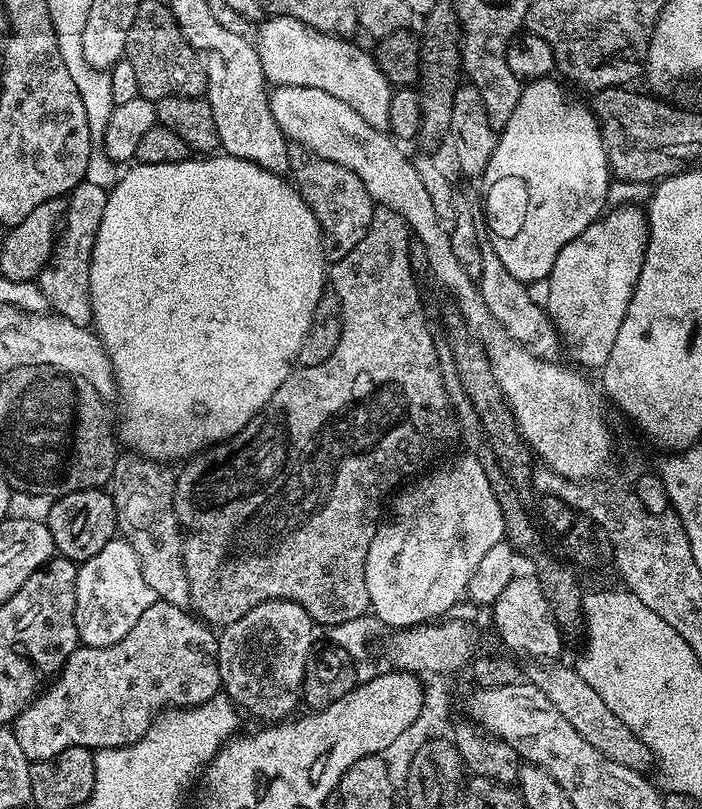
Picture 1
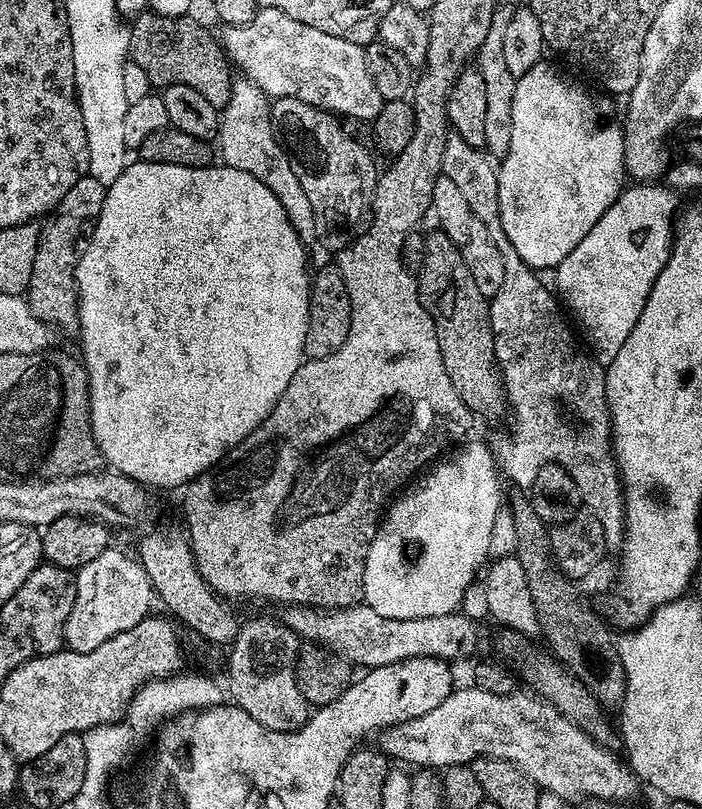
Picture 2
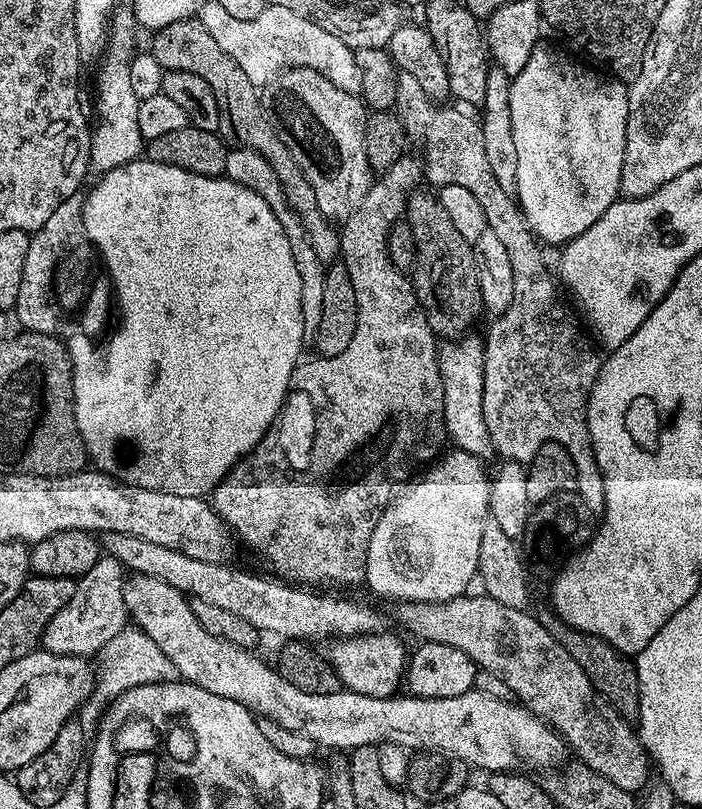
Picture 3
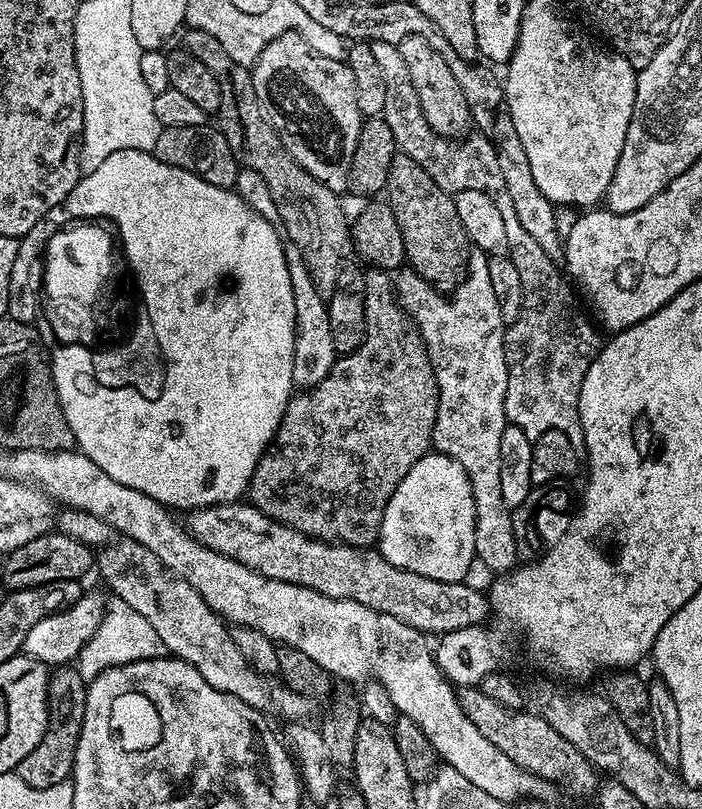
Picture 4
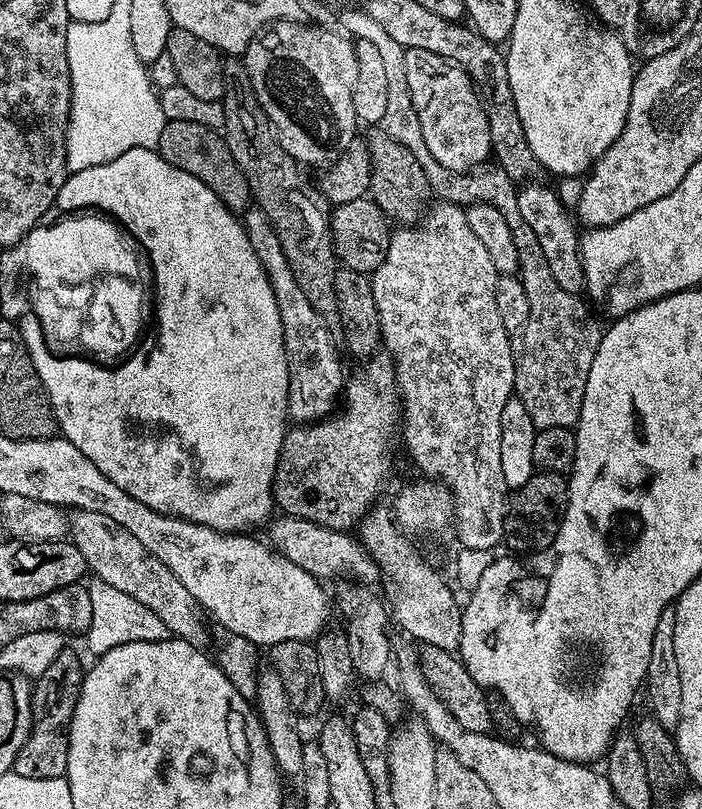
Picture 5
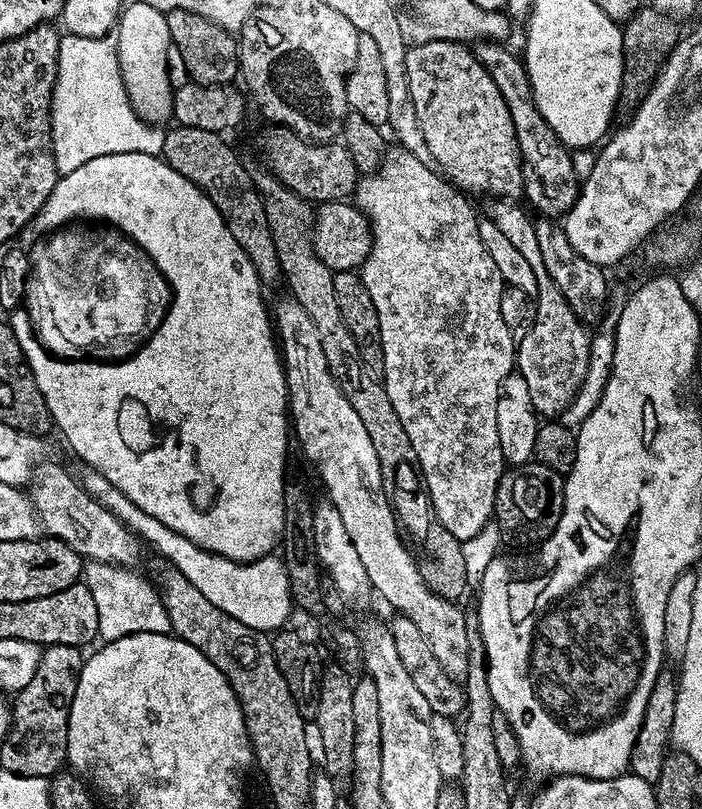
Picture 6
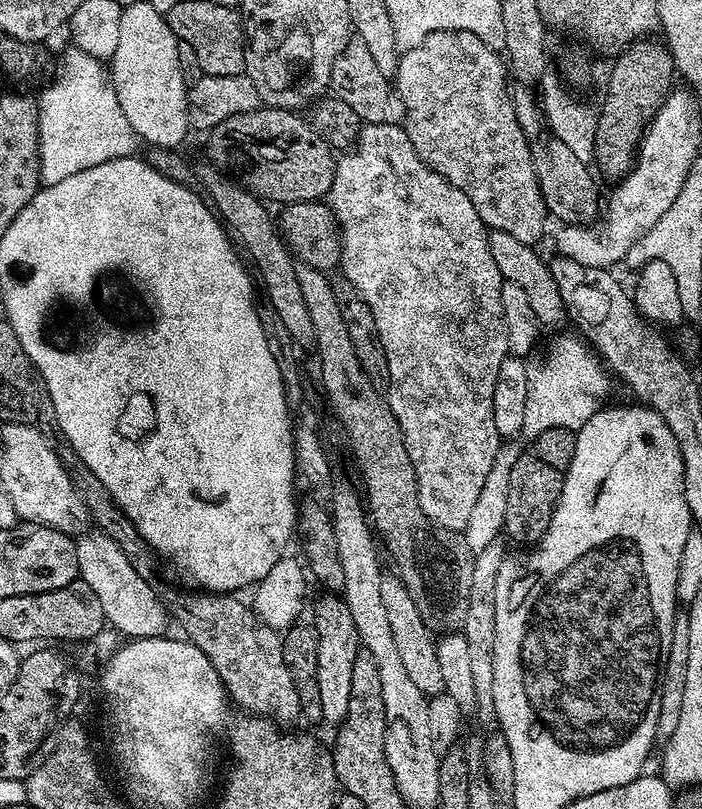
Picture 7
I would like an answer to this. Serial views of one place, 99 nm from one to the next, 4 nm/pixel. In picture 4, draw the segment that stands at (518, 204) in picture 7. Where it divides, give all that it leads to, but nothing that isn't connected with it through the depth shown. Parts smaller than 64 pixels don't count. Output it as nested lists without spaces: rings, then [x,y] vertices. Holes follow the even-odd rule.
[[[411,36],[398,45],[402,54],[402,62],[410,70],[410,82],[414,82],[414,90],[418,90],[418,102],[422,106],[422,114],[426,114],[426,122],[440,136],[460,138],[469,131],[472,115],[466,106],[466,94],[462,94],[462,86],[458,86],[458,78],[450,74],[450,66],[422,38]]]

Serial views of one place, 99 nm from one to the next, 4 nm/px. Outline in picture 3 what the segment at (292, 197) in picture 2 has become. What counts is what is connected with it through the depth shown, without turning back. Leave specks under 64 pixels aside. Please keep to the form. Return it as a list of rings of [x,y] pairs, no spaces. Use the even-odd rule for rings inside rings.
[[[233,147],[226,158],[224,176],[229,180],[238,182],[238,186],[246,186],[246,190],[254,190],[261,198],[266,198],[266,206],[274,210],[274,218],[278,218],[282,230],[286,230],[286,242],[290,242],[290,251],[294,253],[294,262],[298,266],[298,278],[302,278],[302,322],[305,329],[314,330],[322,320],[322,293],[326,282],[324,281],[325,261],[314,254],[314,246],[310,242],[310,234],[306,234],[306,226],[302,218],[286,200],[282,190],[282,182],[278,182],[278,174],[274,174],[274,166],[266,162],[262,154],[249,148]]]

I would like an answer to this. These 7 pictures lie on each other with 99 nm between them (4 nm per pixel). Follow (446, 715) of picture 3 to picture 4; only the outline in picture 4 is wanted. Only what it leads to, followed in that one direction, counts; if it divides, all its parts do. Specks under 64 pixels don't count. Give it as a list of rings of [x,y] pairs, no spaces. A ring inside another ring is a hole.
[[[127,538],[106,544],[98,552],[98,572],[99,568],[101,578],[113,588],[114,596],[150,620],[162,638],[166,652],[194,666],[194,670],[198,670],[214,690],[234,694],[234,698],[246,702],[246,706],[256,708],[269,717],[276,715],[292,720],[288,722],[307,721],[304,719],[311,714],[313,701],[287,688],[283,680],[263,676],[250,667],[246,658],[238,654],[229,625],[216,615],[190,582],[175,576],[165,564],[154,558],[154,554],[150,554],[150,550],[146,550],[146,546]]]

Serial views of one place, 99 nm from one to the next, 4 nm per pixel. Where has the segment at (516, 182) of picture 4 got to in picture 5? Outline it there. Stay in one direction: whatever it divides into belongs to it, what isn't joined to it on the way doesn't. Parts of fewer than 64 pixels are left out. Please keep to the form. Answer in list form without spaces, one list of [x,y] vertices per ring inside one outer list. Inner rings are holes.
[[[528,184],[517,191],[518,211],[522,213],[522,218],[526,218],[526,226],[534,230],[534,238],[538,238],[538,246],[542,246],[542,254],[546,257],[546,263],[550,266],[554,278],[558,278],[558,286],[562,290],[577,294],[585,291],[584,270],[582,268],[582,258],[580,257],[581,233],[576,232],[578,224],[570,217],[569,209],[564,207],[560,201],[555,187],[547,188],[544,184]]]

